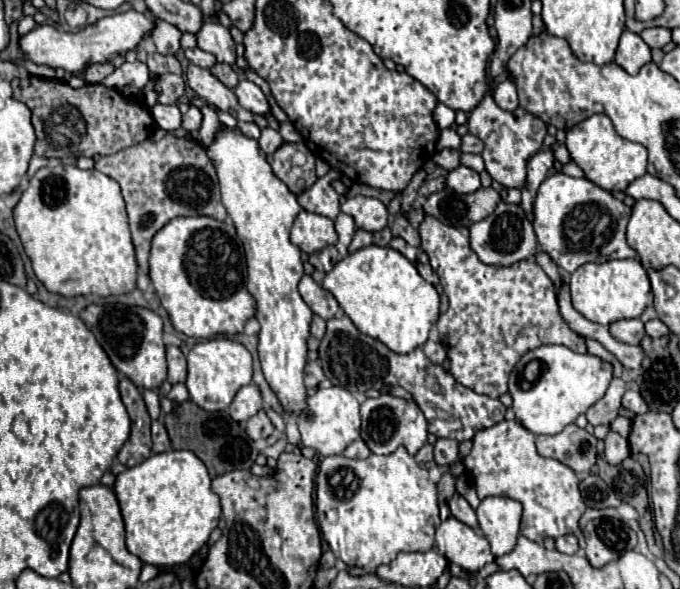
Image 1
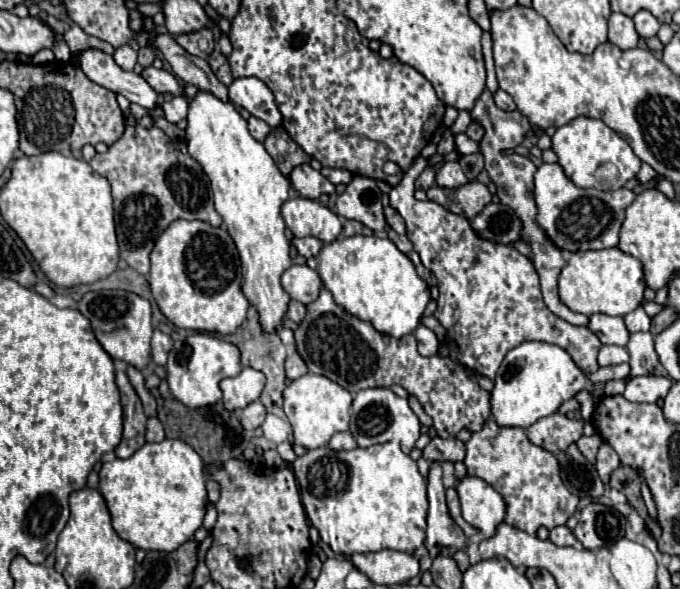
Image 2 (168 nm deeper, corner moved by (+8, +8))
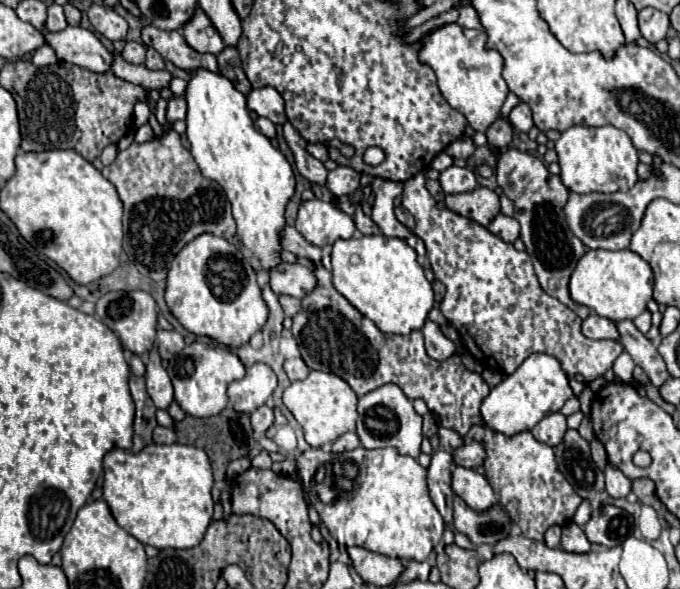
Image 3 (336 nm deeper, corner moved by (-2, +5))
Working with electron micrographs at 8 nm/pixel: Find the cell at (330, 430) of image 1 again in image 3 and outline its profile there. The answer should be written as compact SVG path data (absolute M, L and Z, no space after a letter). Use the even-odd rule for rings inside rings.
M312 370L304 380L292 382L284 390L284 404L302 426L304 438L312 448L320 448L322 444L334 442L340 434L356 430L356 394L348 382L336 374Z

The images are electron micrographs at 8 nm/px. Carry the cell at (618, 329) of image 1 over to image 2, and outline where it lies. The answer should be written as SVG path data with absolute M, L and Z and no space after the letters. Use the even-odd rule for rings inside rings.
M602 313L590 317L588 329L592 329L604 345L622 345L624 347L630 337L622 317L610 317L610 315L602 315Z

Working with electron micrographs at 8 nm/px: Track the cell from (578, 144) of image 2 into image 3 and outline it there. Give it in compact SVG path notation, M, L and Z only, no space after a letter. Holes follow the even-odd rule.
M572 126L562 132L556 142L558 164L560 164L560 178L562 184L578 194L590 192L626 192L630 190L636 180L636 166L638 166L638 152L624 130L614 126L590 128L590 126Z

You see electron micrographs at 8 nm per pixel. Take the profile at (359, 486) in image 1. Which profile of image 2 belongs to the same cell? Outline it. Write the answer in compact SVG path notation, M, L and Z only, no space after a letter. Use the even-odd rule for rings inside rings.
M388 441L366 449L356 447L352 451L334 451L324 445L298 457L292 463L292 469L300 485L300 497L308 519L318 529L322 541L328 543L334 553L346 557L380 549L412 553L424 543L428 513L426 481L420 475L416 461L410 459L410 455L402 453L398 441Z

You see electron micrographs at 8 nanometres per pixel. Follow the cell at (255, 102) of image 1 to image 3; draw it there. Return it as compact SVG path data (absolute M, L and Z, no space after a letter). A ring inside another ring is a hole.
M256 88L248 96L248 108L254 110L258 116L264 116L272 120L274 124L284 124L286 114L284 114L284 100L278 94L278 90L272 88Z

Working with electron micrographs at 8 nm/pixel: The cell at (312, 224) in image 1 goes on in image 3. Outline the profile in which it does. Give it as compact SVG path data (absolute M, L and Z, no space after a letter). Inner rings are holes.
M318 198L300 206L296 218L296 230L314 246L330 246L338 238L352 238L356 232L352 216L342 212L334 202L322 202Z

